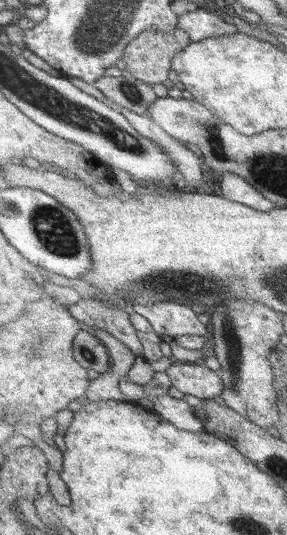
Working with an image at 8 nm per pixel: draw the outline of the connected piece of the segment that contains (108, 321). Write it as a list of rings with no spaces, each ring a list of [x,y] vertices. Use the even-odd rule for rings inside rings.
[[[87,298],[74,304],[69,304],[71,314],[80,320],[86,327],[103,329],[115,339],[126,345],[136,357],[145,357],[143,343],[137,338],[137,330],[131,324],[129,314],[123,308],[107,306],[101,300]]]

